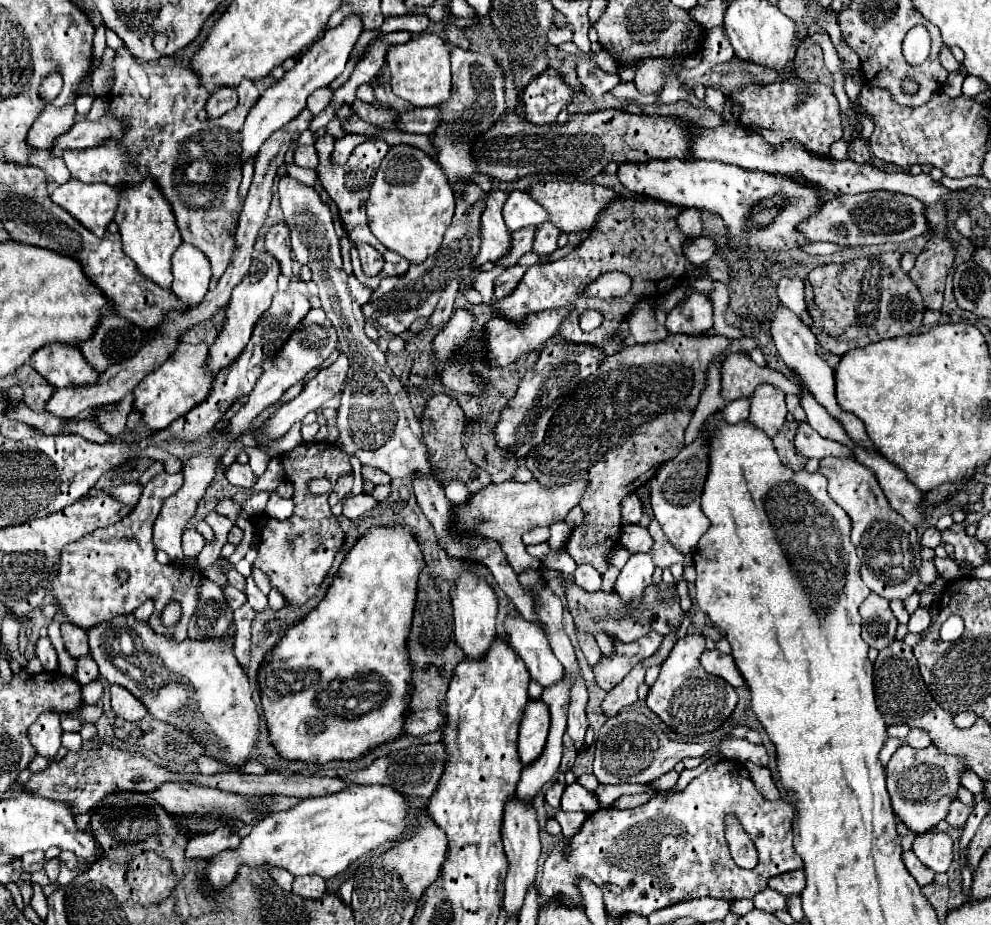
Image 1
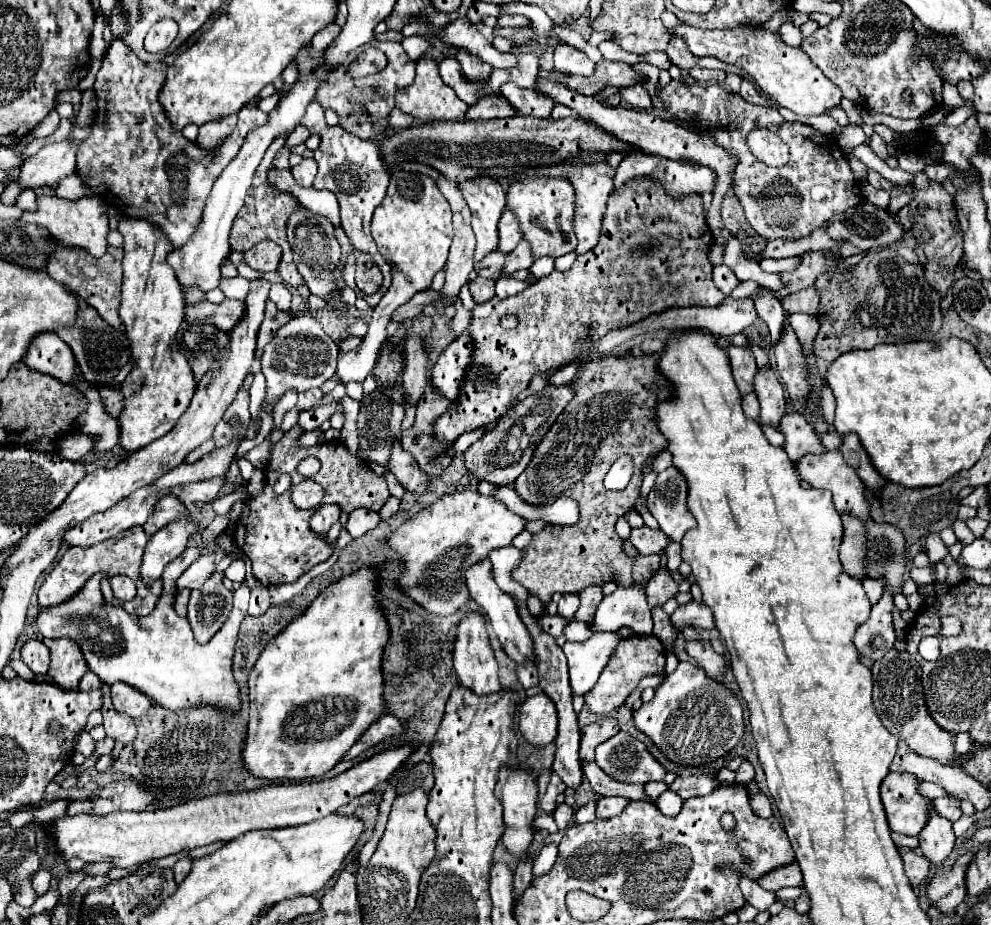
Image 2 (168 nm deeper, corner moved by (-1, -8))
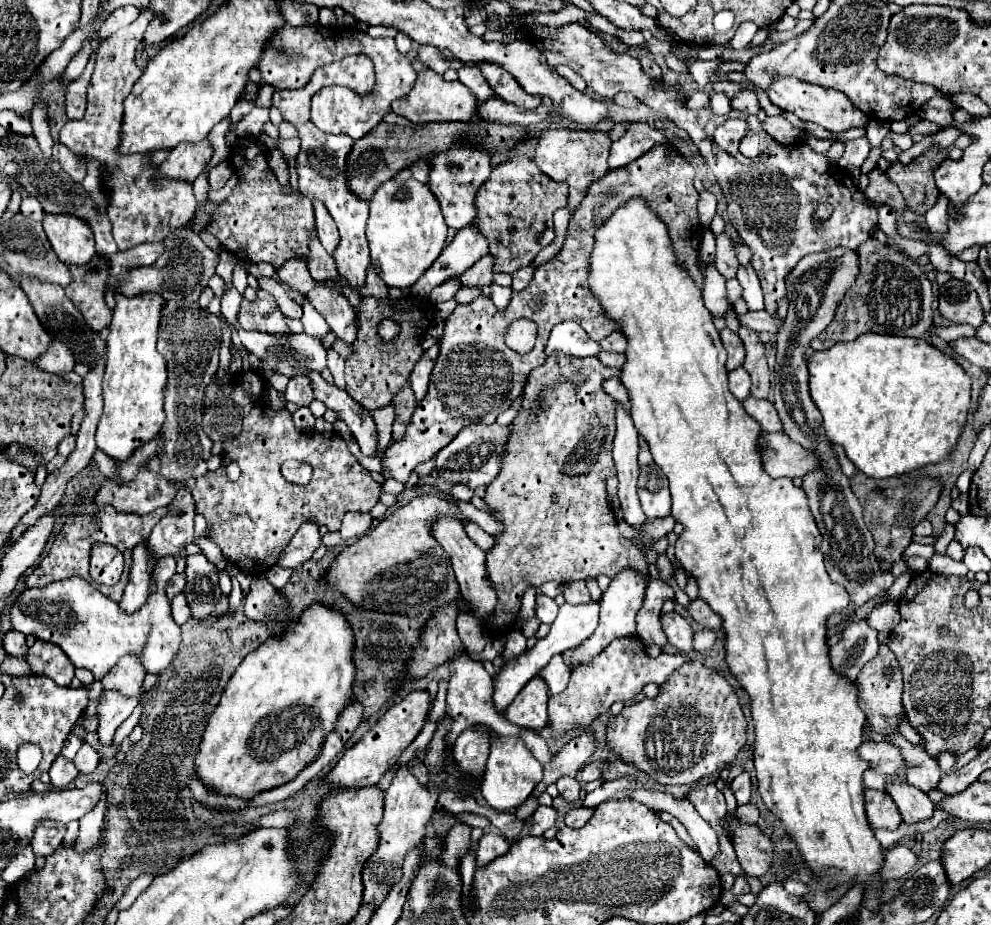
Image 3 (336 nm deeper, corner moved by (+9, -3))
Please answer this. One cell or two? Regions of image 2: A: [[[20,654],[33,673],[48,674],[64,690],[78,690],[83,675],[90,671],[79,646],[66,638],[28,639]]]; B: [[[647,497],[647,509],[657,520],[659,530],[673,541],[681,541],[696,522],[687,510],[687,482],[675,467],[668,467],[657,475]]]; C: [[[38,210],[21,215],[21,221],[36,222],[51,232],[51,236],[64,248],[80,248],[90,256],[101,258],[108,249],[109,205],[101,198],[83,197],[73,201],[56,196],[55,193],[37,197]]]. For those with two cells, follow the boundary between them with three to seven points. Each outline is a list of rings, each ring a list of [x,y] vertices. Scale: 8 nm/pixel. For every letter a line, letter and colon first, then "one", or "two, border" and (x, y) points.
A: two, border (43, 640), (42, 642), (49, 652), (48, 673)
B: one
C: one

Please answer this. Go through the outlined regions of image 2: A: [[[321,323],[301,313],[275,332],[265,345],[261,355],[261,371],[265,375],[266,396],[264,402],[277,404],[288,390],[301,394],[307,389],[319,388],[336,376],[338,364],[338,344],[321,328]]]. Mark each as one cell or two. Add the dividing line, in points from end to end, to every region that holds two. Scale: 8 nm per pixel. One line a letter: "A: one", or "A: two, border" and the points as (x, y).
A: one

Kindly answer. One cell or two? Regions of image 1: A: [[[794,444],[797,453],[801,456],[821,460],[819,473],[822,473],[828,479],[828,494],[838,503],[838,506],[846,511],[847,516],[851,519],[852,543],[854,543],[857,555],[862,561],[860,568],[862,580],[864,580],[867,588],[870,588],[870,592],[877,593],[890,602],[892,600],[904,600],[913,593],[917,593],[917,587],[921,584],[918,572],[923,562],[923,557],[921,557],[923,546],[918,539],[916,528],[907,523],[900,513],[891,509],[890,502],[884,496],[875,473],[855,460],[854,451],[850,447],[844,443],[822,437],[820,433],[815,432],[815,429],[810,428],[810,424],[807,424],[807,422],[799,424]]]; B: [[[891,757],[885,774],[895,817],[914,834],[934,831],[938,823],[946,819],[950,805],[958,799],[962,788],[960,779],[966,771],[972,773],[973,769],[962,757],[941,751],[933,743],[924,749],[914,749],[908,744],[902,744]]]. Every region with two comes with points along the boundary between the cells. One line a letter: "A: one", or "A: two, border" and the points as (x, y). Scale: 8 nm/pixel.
A: two, border (854, 459), (827, 456), (821, 460)
B: one

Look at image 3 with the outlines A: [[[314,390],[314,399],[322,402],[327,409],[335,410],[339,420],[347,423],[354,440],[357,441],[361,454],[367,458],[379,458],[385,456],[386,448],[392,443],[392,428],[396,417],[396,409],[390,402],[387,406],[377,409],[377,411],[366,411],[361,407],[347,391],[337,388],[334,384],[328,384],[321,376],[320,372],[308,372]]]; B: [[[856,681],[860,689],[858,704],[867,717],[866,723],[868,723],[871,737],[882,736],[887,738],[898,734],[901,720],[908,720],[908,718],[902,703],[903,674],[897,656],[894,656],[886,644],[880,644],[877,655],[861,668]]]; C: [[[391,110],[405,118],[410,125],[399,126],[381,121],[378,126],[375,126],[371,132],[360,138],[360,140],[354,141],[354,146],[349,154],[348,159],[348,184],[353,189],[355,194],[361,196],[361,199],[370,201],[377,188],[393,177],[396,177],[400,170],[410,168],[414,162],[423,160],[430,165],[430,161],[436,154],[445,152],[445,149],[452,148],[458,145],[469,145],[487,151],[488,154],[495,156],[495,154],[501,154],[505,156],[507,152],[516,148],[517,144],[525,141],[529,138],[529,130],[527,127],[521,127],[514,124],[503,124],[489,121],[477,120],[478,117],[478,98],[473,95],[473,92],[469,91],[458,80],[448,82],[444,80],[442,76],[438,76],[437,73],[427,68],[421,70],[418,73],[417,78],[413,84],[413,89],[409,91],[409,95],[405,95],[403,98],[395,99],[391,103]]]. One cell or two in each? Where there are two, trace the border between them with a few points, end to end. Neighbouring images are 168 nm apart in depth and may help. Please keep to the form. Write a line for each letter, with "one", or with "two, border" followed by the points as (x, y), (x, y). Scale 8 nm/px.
A: two, border (372, 412), (377, 446), (385, 449)
B: one
C: two, border (476, 120), (443, 122), (410, 124)

